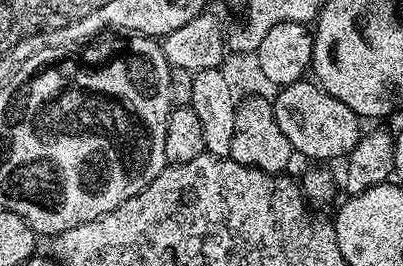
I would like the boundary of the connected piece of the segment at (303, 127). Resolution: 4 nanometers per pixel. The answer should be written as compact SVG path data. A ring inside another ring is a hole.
M308 78L293 84L283 85L275 93L274 107L278 127L282 129L282 134L286 134L293 153L300 155L301 152L302 155L309 156L312 162L328 162L324 160L336 160L339 156L340 159L347 157L348 153L354 150L354 146L362 135L362 127L360 128L360 124L362 124L361 117L357 116L354 110L350 110L350 106L346 106L346 102L338 102L338 98L326 94L324 88Z

